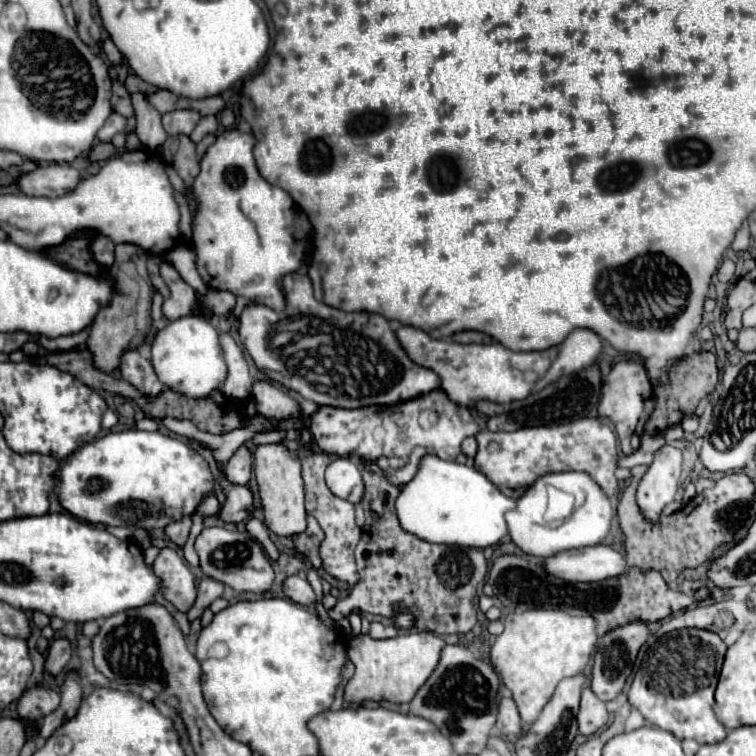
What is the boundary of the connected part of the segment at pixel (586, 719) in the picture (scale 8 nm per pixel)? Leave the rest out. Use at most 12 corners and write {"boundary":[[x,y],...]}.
{"boundary":[[583,688],[579,732],[595,734],[609,720],[607,704]]}

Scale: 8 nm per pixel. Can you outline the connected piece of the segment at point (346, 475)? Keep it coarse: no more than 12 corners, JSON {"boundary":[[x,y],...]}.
{"boundary":[[335,458],[325,482],[335,496],[363,498],[361,468],[353,458]]}

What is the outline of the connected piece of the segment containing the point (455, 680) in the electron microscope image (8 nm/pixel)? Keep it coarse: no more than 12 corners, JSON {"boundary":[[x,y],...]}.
{"boundary":[[445,646],[409,712],[455,754],[479,754],[497,720],[499,676]]}

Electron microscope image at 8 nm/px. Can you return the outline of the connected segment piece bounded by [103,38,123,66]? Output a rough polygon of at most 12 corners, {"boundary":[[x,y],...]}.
{"boundary":[[111,38],[103,40],[103,52],[111,64],[119,64],[121,52]]}

